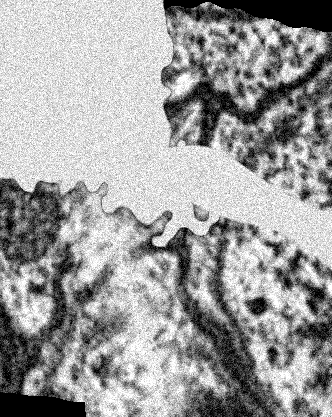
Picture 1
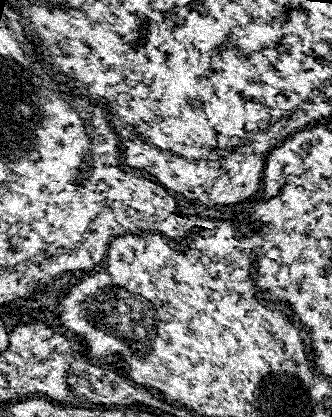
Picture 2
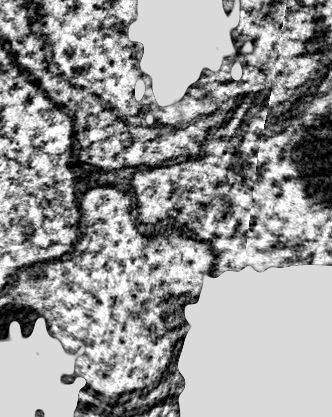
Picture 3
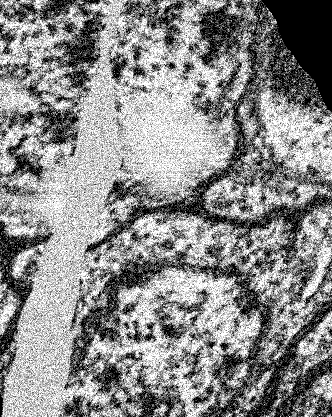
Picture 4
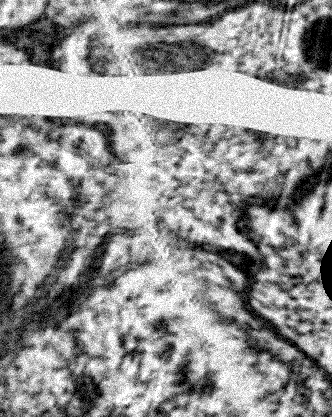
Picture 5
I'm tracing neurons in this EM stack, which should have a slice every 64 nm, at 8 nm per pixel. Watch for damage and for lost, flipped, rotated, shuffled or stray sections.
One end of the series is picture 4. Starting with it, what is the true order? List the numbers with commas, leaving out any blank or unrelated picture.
4, 1, 5, 2, 3

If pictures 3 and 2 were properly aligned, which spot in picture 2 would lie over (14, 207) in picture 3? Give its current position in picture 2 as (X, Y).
(297, 247)

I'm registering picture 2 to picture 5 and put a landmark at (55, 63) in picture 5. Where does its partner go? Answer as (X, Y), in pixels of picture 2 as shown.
(40, 287)

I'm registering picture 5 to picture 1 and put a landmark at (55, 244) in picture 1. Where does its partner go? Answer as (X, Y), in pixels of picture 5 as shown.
(112, 118)

